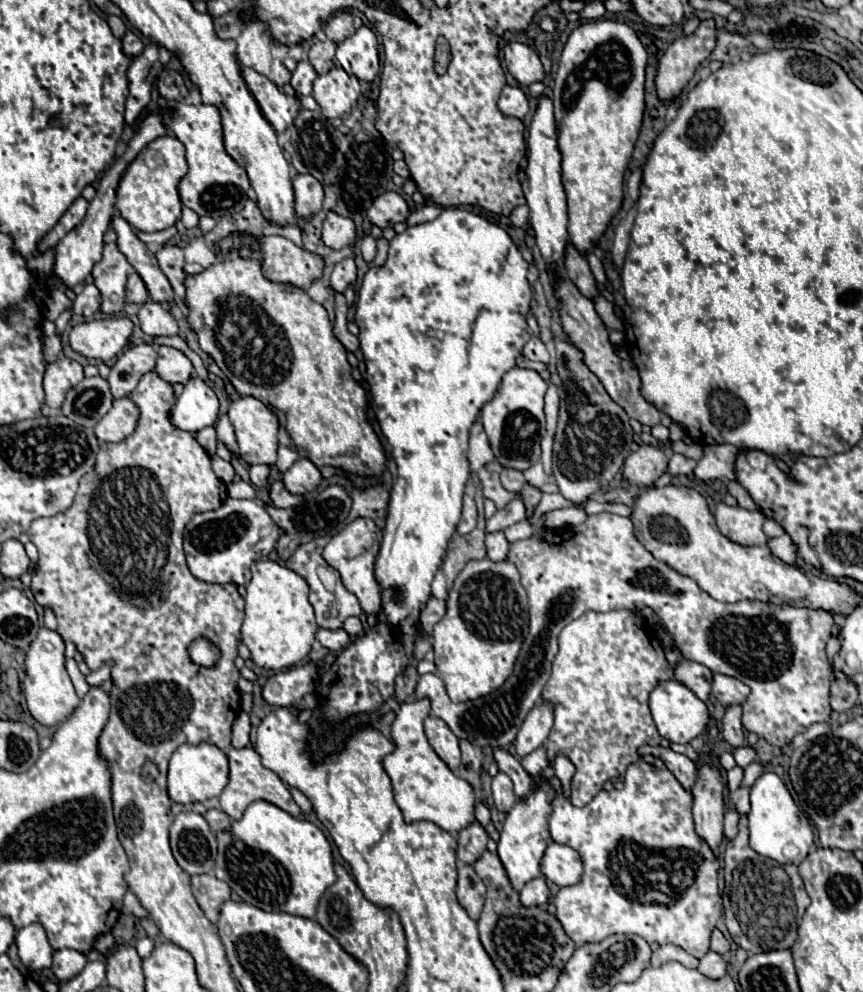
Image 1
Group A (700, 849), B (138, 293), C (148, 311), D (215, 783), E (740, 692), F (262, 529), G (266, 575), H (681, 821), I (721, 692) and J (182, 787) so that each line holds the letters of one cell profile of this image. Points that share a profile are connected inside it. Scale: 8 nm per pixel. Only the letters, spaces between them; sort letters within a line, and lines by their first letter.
A H
B
C
D J
E I
F
G

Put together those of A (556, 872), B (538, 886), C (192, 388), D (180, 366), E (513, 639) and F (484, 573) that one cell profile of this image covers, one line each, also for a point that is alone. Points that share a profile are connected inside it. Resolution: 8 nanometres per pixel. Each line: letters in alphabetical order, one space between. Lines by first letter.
A
B
C
D
E F

